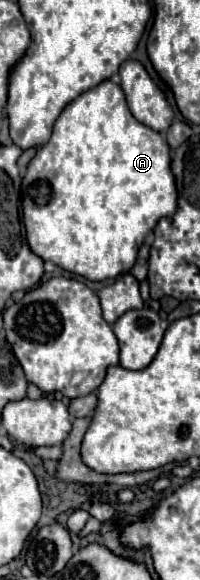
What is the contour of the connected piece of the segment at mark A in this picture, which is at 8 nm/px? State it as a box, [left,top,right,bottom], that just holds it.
[22,81,176,281]

